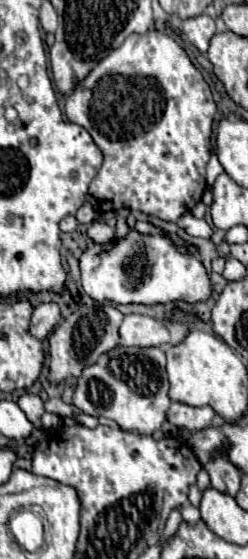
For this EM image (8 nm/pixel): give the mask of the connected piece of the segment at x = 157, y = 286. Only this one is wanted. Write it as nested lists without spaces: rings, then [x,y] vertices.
[[[130,231],[124,239],[112,243],[90,243],[80,257],[82,287],[94,301],[114,303],[202,303],[212,297],[212,285],[208,273],[196,255],[178,253],[170,239],[158,239],[158,235],[138,235]]]

